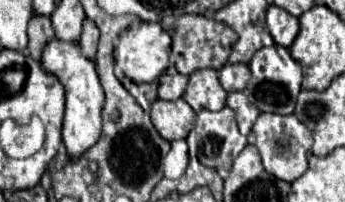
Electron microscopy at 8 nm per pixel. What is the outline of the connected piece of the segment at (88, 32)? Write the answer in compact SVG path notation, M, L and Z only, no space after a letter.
M84 19L82 35L80 35L80 45L82 45L84 55L86 55L86 57L90 57L90 59L94 59L94 55L96 55L98 37L100 37L100 31L98 31L96 23L94 23L92 19Z

